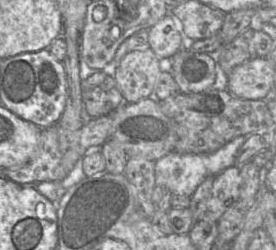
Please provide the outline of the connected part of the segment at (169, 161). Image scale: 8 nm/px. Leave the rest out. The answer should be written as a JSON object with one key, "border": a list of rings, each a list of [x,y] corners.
{"border":[[[238,136],[211,153],[182,154],[173,151],[168,153],[155,161],[156,186],[162,186],[175,194],[191,197],[206,178],[215,177],[224,169],[235,165],[236,154],[246,139],[247,136]]]}

